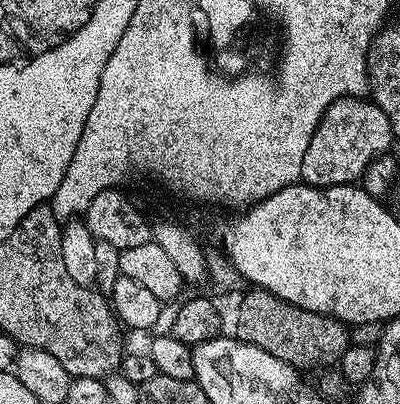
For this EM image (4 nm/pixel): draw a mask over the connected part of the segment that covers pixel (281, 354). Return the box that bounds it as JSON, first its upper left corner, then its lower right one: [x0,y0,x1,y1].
[234,288,352,370]

